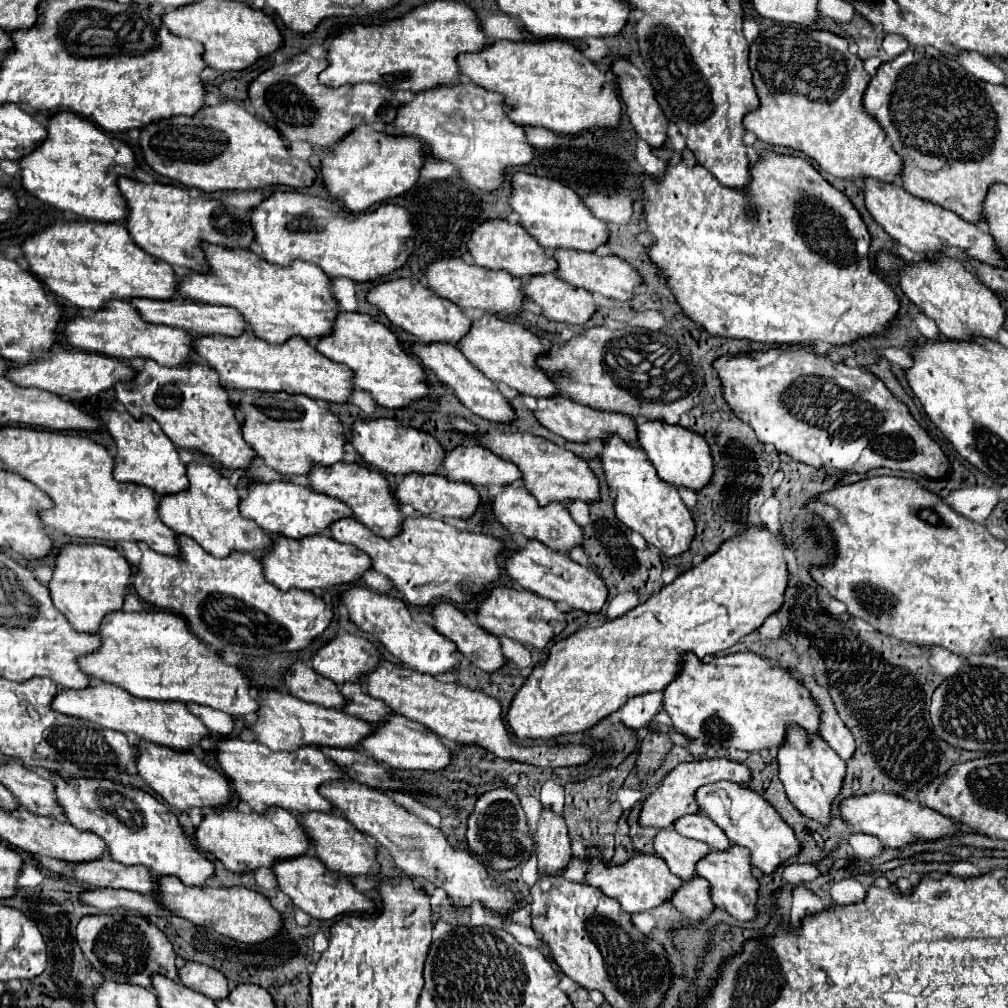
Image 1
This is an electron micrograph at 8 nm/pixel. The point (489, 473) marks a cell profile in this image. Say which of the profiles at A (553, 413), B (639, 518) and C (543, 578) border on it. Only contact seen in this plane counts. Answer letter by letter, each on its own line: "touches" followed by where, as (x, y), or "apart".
A: apart
B: apart
C: apart

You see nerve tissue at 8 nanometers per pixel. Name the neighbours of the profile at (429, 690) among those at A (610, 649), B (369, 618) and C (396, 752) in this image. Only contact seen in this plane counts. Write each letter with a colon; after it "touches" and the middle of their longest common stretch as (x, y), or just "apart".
A: touches (513, 735)
B: touches (418, 672)
C: touches (418, 721)

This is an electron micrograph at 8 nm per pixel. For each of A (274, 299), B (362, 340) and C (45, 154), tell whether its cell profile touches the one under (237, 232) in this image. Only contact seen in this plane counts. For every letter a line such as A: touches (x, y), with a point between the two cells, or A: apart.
A: touches (220, 248)
B: apart
C: touches (123, 194)

